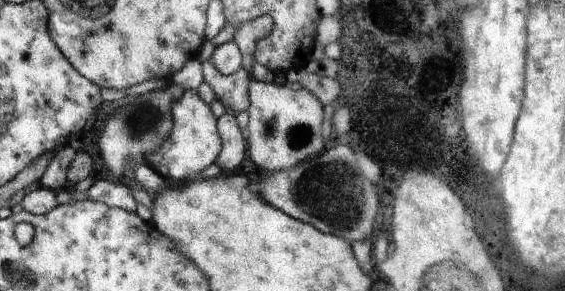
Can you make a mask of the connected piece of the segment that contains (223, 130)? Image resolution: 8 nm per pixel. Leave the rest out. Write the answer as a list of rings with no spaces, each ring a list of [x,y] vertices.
[[[227,112],[217,119],[216,126],[222,144],[216,164],[227,173],[241,166],[245,159],[246,140],[243,138],[236,116],[232,112]]]

